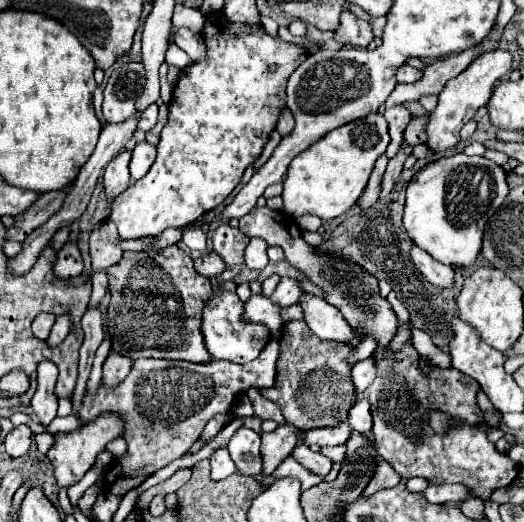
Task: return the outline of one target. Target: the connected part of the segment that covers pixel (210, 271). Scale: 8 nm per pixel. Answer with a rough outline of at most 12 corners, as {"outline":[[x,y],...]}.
{"outline":[[204,253],[194,267],[206,277],[218,277],[226,263],[218,253]]}

